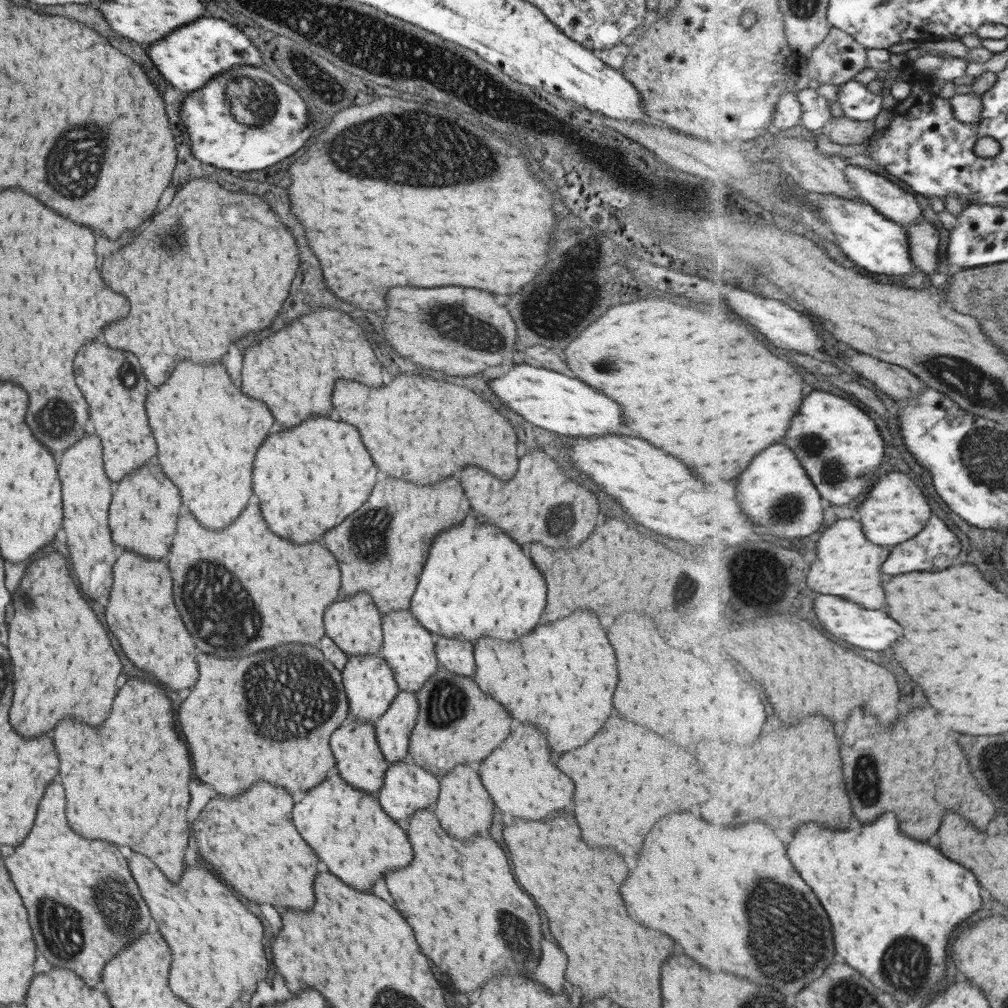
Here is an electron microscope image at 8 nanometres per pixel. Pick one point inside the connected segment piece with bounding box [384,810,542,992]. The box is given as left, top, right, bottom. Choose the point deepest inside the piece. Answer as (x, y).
(469, 917)

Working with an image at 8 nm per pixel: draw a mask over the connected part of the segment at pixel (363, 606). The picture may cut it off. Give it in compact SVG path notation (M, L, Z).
M356 594L350 600L344 600L342 604L334 604L324 614L326 624L326 636L330 636L336 646L343 650L347 656L357 654L377 654L383 643L382 619L378 607L374 604L373 598L366 594Z

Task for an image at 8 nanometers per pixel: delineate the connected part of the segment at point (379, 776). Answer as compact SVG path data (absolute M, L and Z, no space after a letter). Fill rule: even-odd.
M349 712L342 726L332 734L330 748L334 754L336 768L340 776L354 788L360 788L365 792L379 792L384 782L384 777L389 763L380 750L375 728L371 722L360 722Z

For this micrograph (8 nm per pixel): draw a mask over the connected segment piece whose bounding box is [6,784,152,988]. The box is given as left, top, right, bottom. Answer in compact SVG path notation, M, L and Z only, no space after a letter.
M50 784L40 802L30 836L10 858L6 858L6 868L28 908L28 922L32 926L36 950L56 968L68 968L72 972L84 970L76 974L92 988L100 982L100 970L104 970L106 962L138 940L148 930L152 918L120 850L108 842L90 842L76 836L66 822L64 802L64 788L60 784Z

